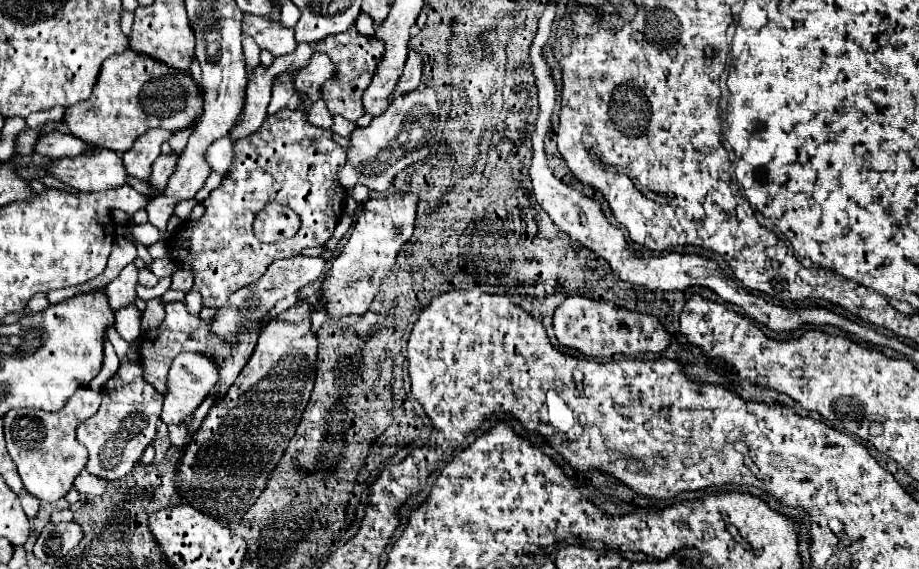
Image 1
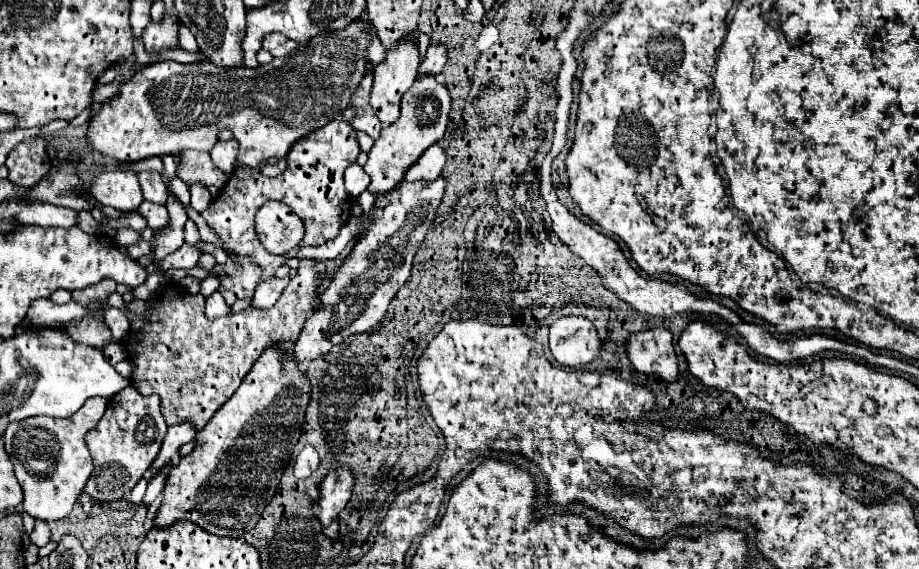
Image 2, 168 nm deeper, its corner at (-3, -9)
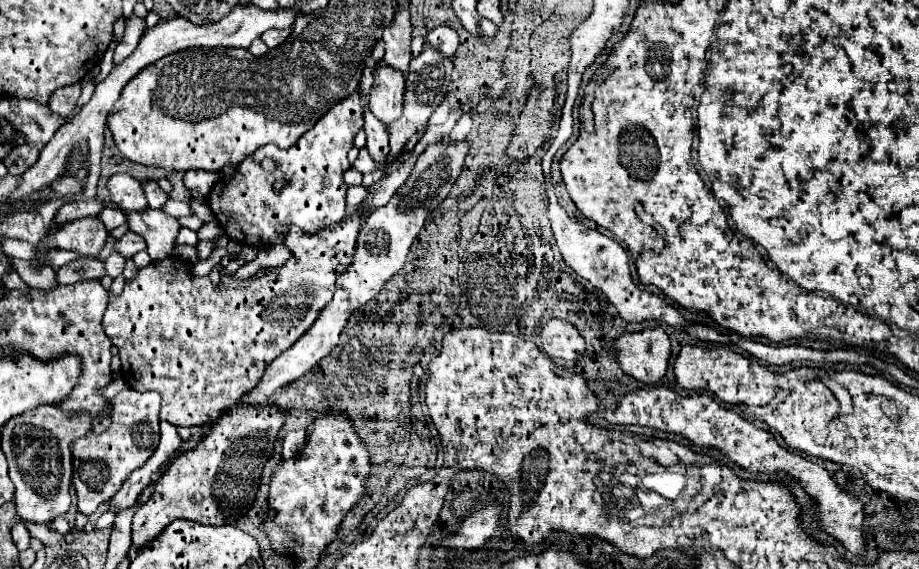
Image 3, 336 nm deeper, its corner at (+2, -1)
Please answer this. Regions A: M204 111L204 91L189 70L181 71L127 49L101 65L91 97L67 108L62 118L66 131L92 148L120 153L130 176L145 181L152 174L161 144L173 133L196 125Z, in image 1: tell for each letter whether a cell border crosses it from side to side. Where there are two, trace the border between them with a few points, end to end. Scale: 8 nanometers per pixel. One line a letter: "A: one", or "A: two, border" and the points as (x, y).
A: two, border (173, 132), (163, 128), (149, 129), (129, 149), (121, 154)

